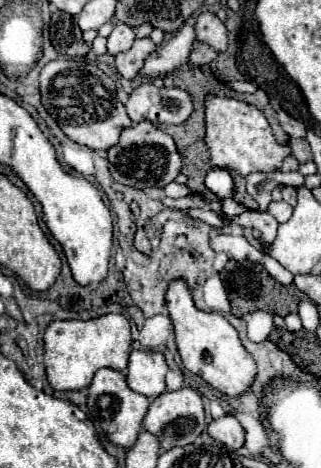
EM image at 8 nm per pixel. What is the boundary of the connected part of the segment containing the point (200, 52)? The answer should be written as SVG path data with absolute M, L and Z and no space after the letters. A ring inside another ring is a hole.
M195 41L195 43L193 43L191 57L189 57L189 63L191 63L191 65L207 65L207 63L211 63L215 57L217 57L217 51L215 51L213 47L209 47L207 43Z

